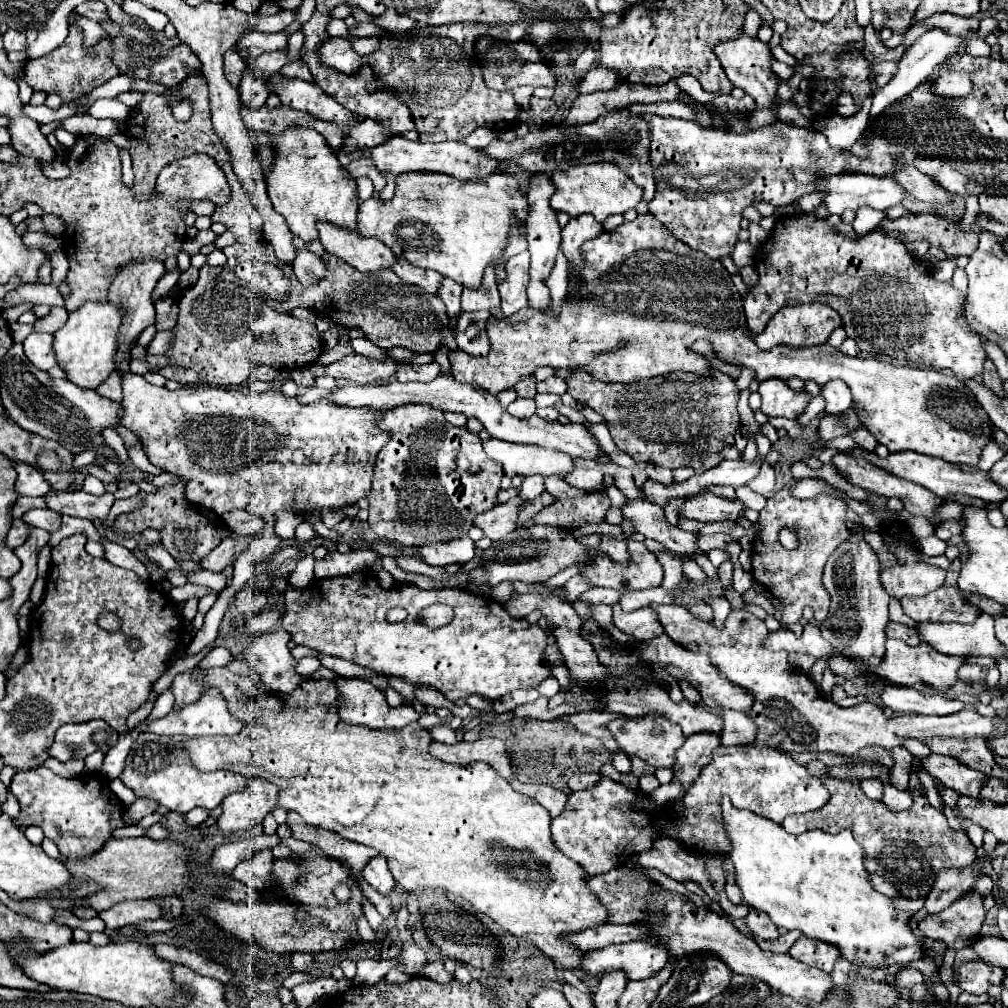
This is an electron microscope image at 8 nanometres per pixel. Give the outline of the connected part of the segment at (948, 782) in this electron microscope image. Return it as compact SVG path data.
M930 755L920 759L920 763L936 779L936 783L950 787L958 795L966 795L966 797L978 797L980 787L986 779L986 775L982 775L980 771L974 771L954 761L952 757L944 757L944 755Z

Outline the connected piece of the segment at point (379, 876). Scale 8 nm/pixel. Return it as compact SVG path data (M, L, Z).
M378 855L378 857L370 859L368 865L362 871L362 877L382 895L390 895L394 885L396 885L394 877L388 871L388 861L384 859L384 855Z

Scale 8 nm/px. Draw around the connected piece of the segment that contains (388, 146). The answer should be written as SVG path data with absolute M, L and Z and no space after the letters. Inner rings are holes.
M400 135L392 137L390 141L386 141L380 147L372 149L372 159L374 159L374 167L384 175L386 186L382 189L380 197L383 200L390 200L394 195L394 181L396 177L400 177L402 173L428 173L428 171L438 171L438 173L448 173L456 179L482 179L490 173L498 171L498 161L496 159L488 159L484 155L480 155L476 149L458 143L458 141L444 141L444 143L418 143L418 141L406 141Z

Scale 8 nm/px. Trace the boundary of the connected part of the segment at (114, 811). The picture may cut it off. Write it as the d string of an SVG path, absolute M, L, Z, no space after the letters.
M46 767L18 771L10 783L10 793L20 803L20 817L14 819L14 825L40 827L44 835L58 845L60 853L68 857L86 857L98 851L110 837L110 831L124 825L124 817L132 817L132 821L138 823L144 815L154 813L158 807L158 803L152 799L136 799L134 805L124 807L110 791L104 777L64 779Z

